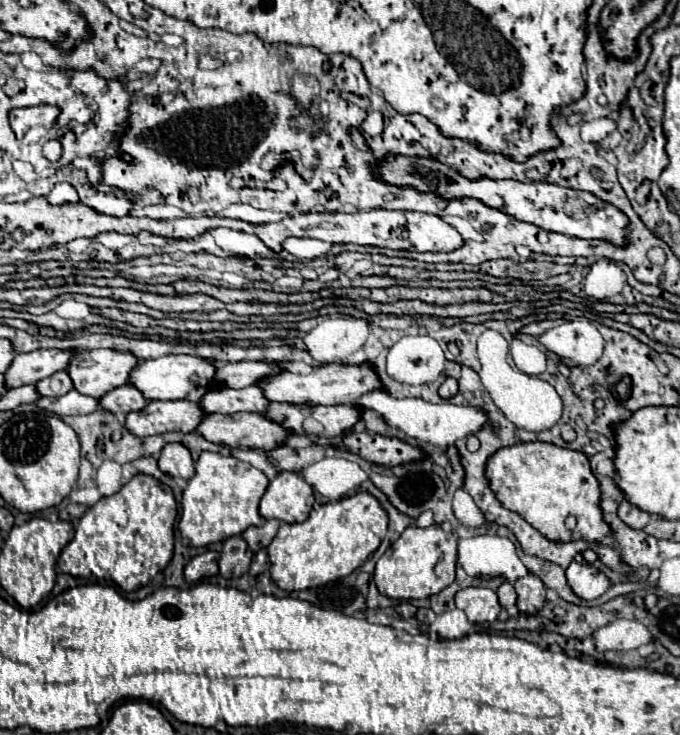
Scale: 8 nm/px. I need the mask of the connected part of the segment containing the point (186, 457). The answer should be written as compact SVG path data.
M166 444L158 458L158 466L164 474L172 478L190 480L194 476L194 462L190 450L182 444Z

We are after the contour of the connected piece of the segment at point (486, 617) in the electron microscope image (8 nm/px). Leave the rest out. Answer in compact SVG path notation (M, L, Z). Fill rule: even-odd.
M464 588L456 594L456 606L468 616L468 622L494 622L500 614L498 596L490 588Z

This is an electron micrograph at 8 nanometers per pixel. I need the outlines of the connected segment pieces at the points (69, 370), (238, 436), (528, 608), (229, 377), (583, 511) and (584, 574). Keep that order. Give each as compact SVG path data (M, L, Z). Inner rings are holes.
M82 350L72 354L64 372L72 378L74 390L98 398L98 394L106 394L106 390L126 384L126 378L136 364L138 360L128 352Z
M254 412L206 414L196 432L214 444L258 450L274 450L274 446L280 446L288 436L288 430L266 422L266 418Z
M528 574L520 580L516 580L514 584L516 594L518 594L518 610L524 614L536 614L544 602L546 602L546 586L542 584L542 580L534 574Z
M226 362L222 366L216 366L214 380L226 388L246 388L246 386L252 386L258 378L264 378L266 374L276 374L276 372L280 372L278 364Z
M526 442L526 444L514 444L500 448L494 452L488 462L486 462L486 480L500 500L500 504L516 514L520 514L526 522L530 522L536 530L540 530L546 538L554 542L570 542L570 540L588 540L588 542L600 542L604 538L610 538L610 528L606 522L602 522L602 512L600 512L600 484L594 478L590 470L590 462L582 452L570 450L570 448L560 448L556 444L546 444L546 442ZM572 514L576 518L576 528L574 534L566 528L564 518Z
M572 560L566 568L566 578L574 594L578 594L582 600L594 600L602 596L610 586L610 580L602 572L588 564L578 564L576 560Z

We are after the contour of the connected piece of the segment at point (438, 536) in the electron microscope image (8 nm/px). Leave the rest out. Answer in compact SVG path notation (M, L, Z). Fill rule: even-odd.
M410 526L376 562L374 582L380 594L394 600L430 598L454 582L456 552L458 546L456 546L456 536L452 532L444 532L440 526L430 526L430 528Z

